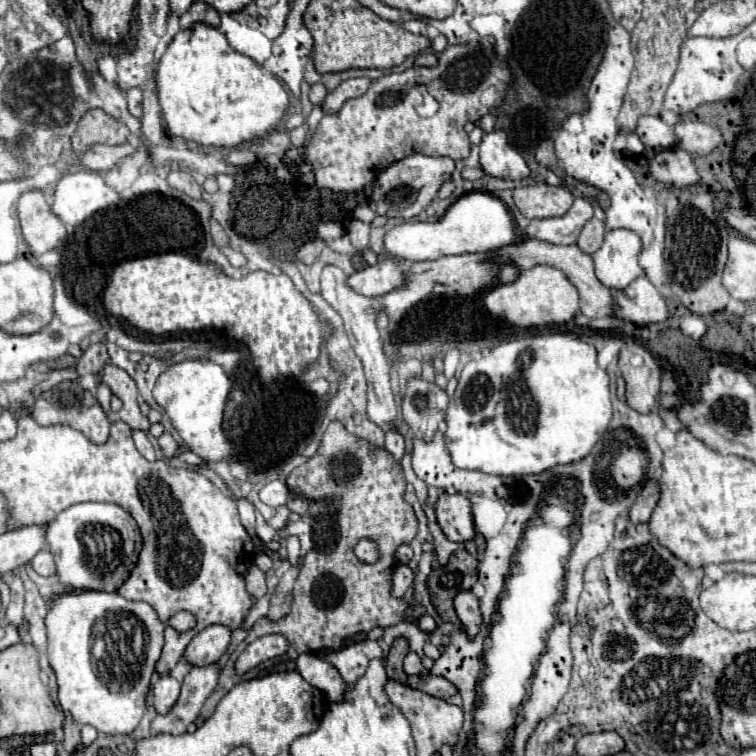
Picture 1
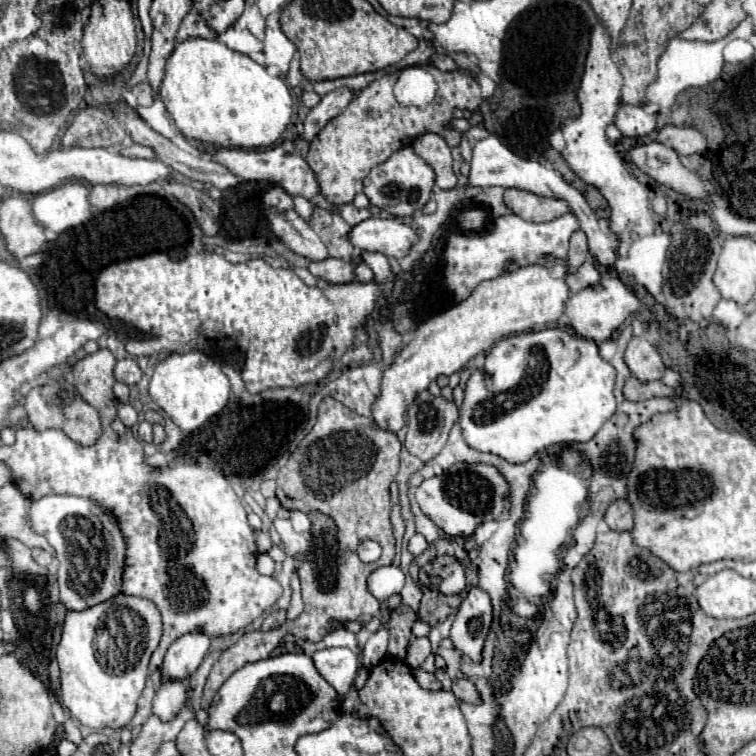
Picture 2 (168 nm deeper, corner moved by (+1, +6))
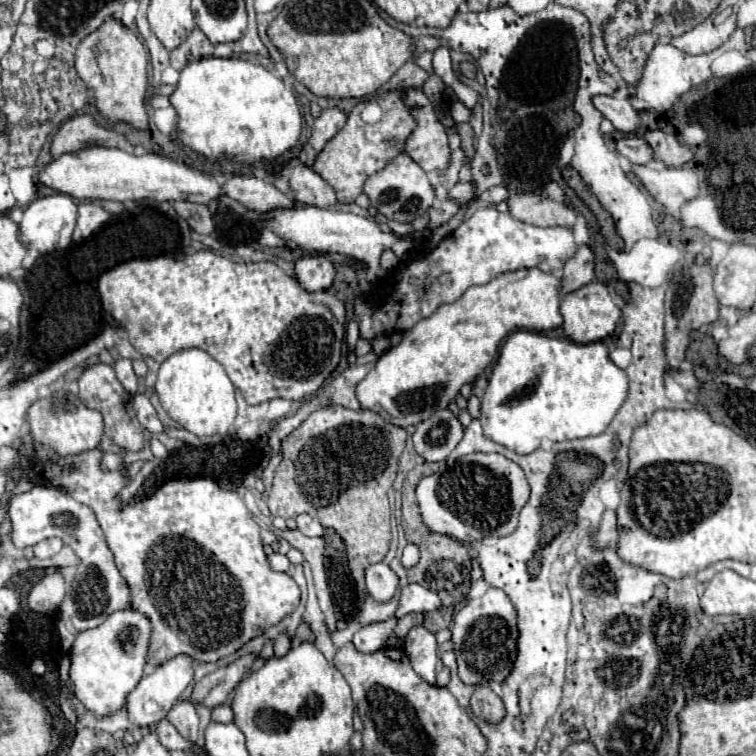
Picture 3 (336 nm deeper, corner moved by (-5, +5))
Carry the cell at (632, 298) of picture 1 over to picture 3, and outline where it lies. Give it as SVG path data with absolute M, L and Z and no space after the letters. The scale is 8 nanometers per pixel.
M589 283L569 295L563 297L561 301L561 315L563 315L563 331L569 339L577 341L577 343L593 343L593 341L601 341L607 335L613 333L615 325L621 319L621 307L613 303L607 285L603 283Z

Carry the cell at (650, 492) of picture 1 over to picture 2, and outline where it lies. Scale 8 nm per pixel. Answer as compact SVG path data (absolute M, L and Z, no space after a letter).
M621 498L617 502L613 502L605 514L605 522L609 524L609 528L613 530L631 530L635 524L635 516L633 516L633 506L629 500Z

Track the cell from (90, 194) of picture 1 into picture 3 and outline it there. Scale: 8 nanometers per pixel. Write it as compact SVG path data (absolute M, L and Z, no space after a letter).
M55 193L49 197L39 197L33 203L29 203L27 209L23 211L23 219L19 223L19 241L27 249L35 249L41 255L51 253L51 251L63 251L71 243L75 217L77 217L77 203L71 195Z

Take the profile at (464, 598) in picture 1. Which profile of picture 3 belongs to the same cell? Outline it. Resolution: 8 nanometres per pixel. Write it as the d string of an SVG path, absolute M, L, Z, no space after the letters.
M491 587L485 595L469 599L463 605L463 609L455 615L451 631L453 631L453 643L455 643L453 651L457 657L457 673L465 685L485 685L487 681L503 683L507 679L507 675L511 673L511 667L515 663L515 657L517 657L519 629L517 629L517 609L505 591Z

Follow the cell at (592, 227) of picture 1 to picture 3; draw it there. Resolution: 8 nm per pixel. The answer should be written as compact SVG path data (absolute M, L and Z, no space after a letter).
M587 245L579 247L575 257L571 257L563 267L563 279L561 279L561 295L567 295L571 291L581 289L583 285L595 281L593 273L593 253Z

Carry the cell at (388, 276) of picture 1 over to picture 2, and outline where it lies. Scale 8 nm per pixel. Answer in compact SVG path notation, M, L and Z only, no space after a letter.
M327 258L323 262L311 262L309 270L311 274L319 276L329 284L347 284L355 280L355 264L335 258Z

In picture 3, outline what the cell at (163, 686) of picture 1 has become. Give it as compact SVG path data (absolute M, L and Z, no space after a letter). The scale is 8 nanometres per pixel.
M179 701L169 713L167 719L175 725L175 729L187 739L187 741L197 741L197 727L199 727L199 717L195 707L189 701Z

